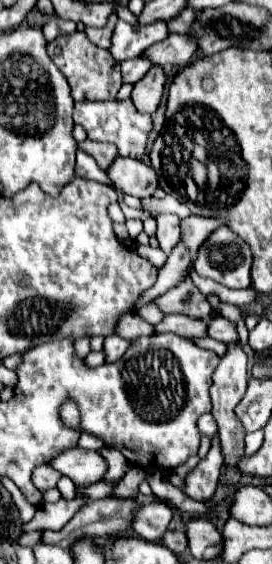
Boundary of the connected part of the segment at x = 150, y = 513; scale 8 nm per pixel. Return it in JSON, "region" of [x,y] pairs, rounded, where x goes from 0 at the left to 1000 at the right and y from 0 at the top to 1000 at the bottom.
{"region":[[[526,894],[496,901],[482,936],[496,947],[511,947],[533,957],[585,957],[621,936],[629,922],[636,922],[636,908],[621,897]]]}

